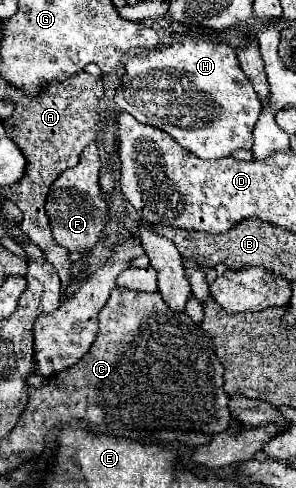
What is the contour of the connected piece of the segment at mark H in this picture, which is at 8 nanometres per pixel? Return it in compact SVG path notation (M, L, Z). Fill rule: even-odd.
M182 39L162 49L142 51L124 61L124 75L114 95L120 111L130 113L138 123L166 131L178 145L200 159L220 159L232 155L236 149L252 149L252 131L262 111L262 103L240 69L236 51L226 43L212 43L204 39Z

